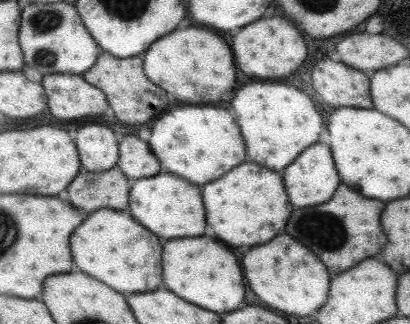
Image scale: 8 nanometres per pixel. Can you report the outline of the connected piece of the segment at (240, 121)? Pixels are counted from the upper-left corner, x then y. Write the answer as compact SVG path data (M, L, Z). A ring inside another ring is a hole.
M253 81L239 87L231 99L233 119L241 129L247 159L273 171L287 167L305 147L313 145L325 128L313 101L299 89L281 83Z

